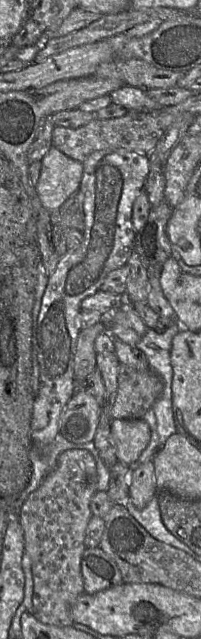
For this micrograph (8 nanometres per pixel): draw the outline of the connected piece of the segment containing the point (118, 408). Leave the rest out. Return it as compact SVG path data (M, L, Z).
M120 365L117 391L113 401L103 406L104 413L111 419L141 419L163 390L163 381L152 370L139 371Z

